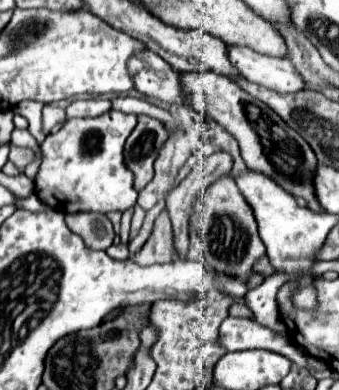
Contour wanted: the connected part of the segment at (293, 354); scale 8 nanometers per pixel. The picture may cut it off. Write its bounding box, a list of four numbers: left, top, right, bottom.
[220,316,308,368]

